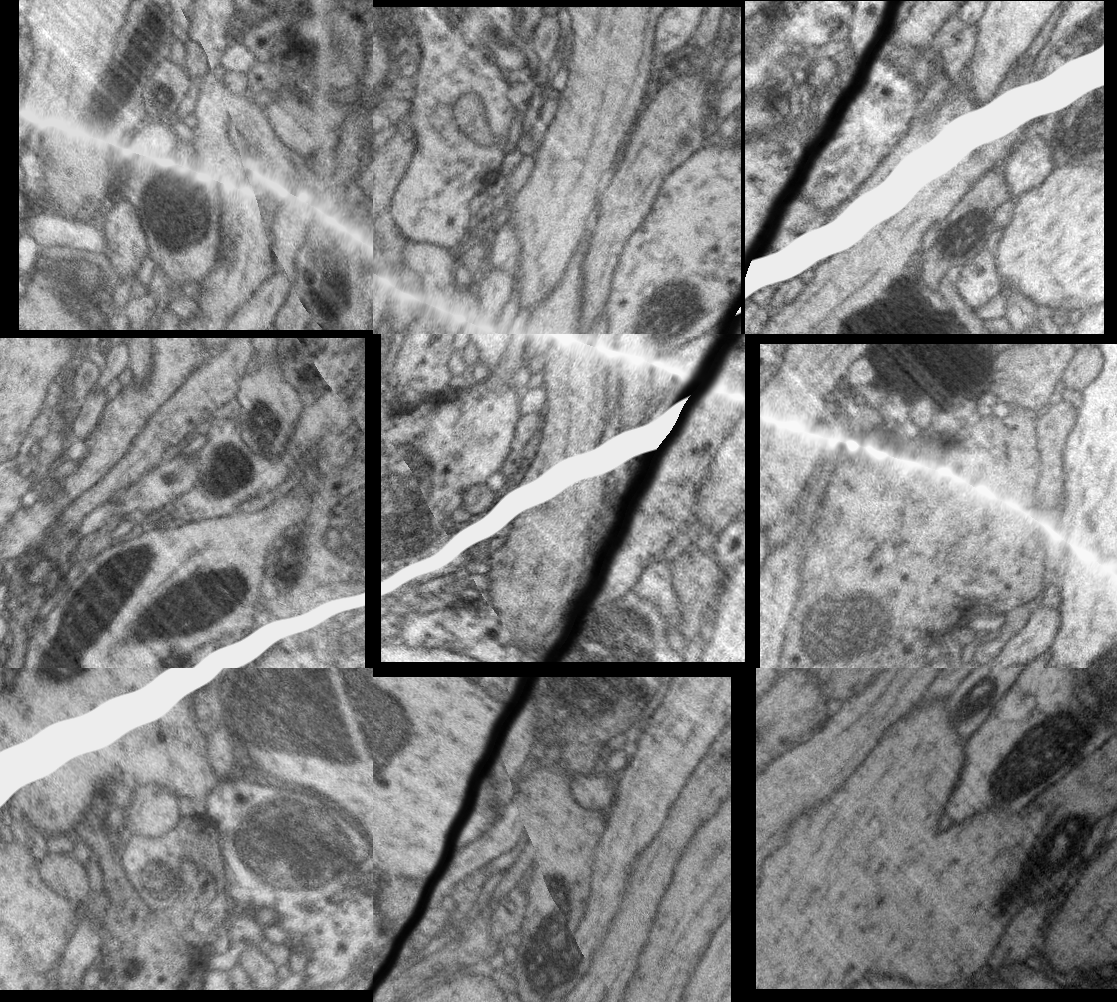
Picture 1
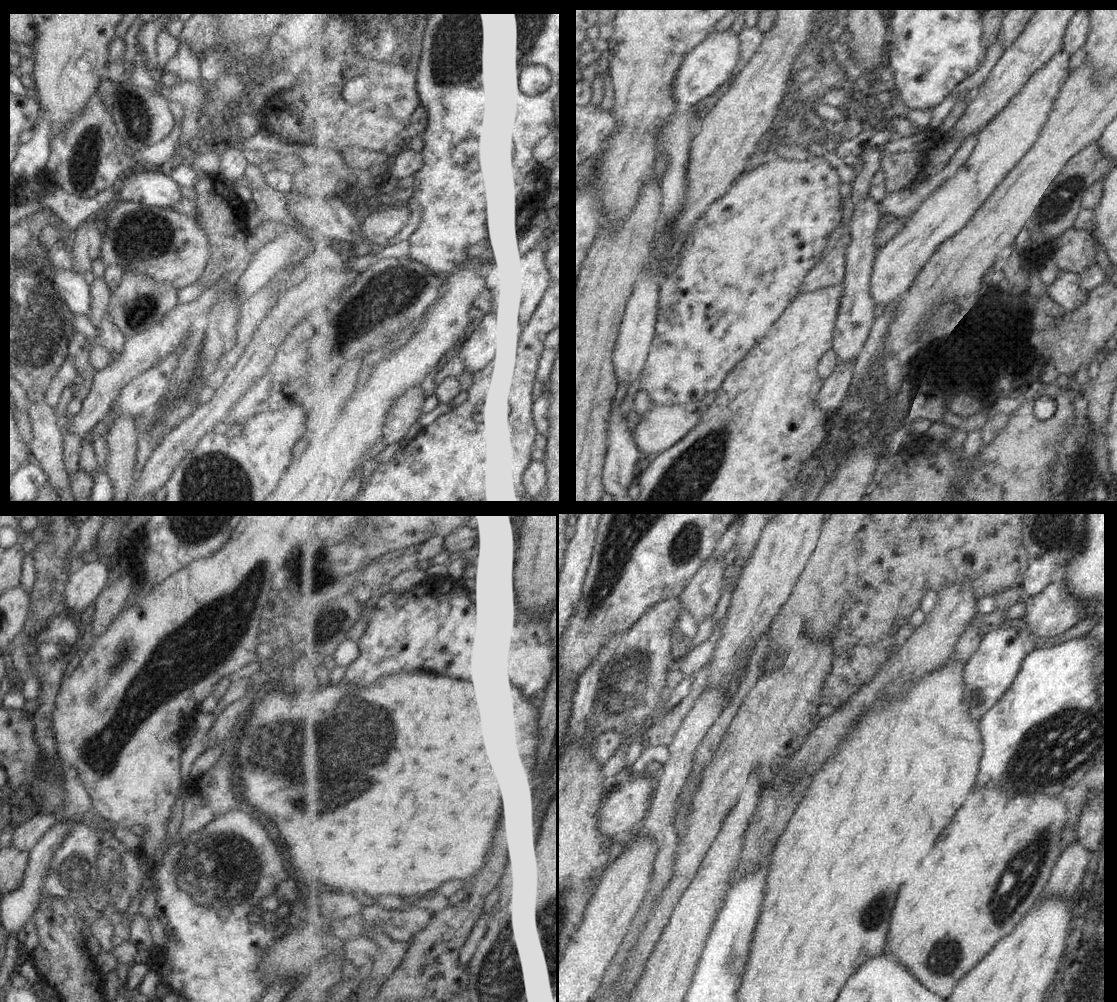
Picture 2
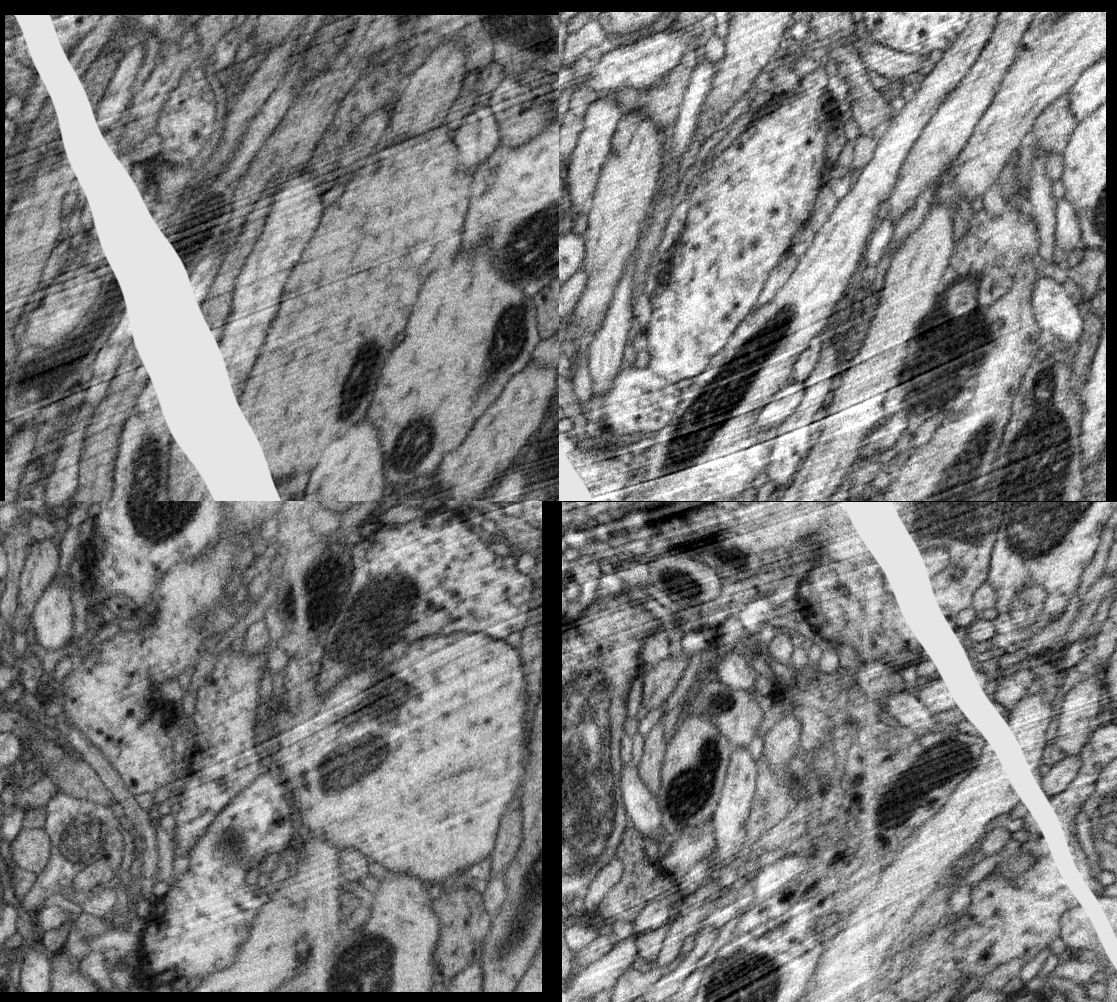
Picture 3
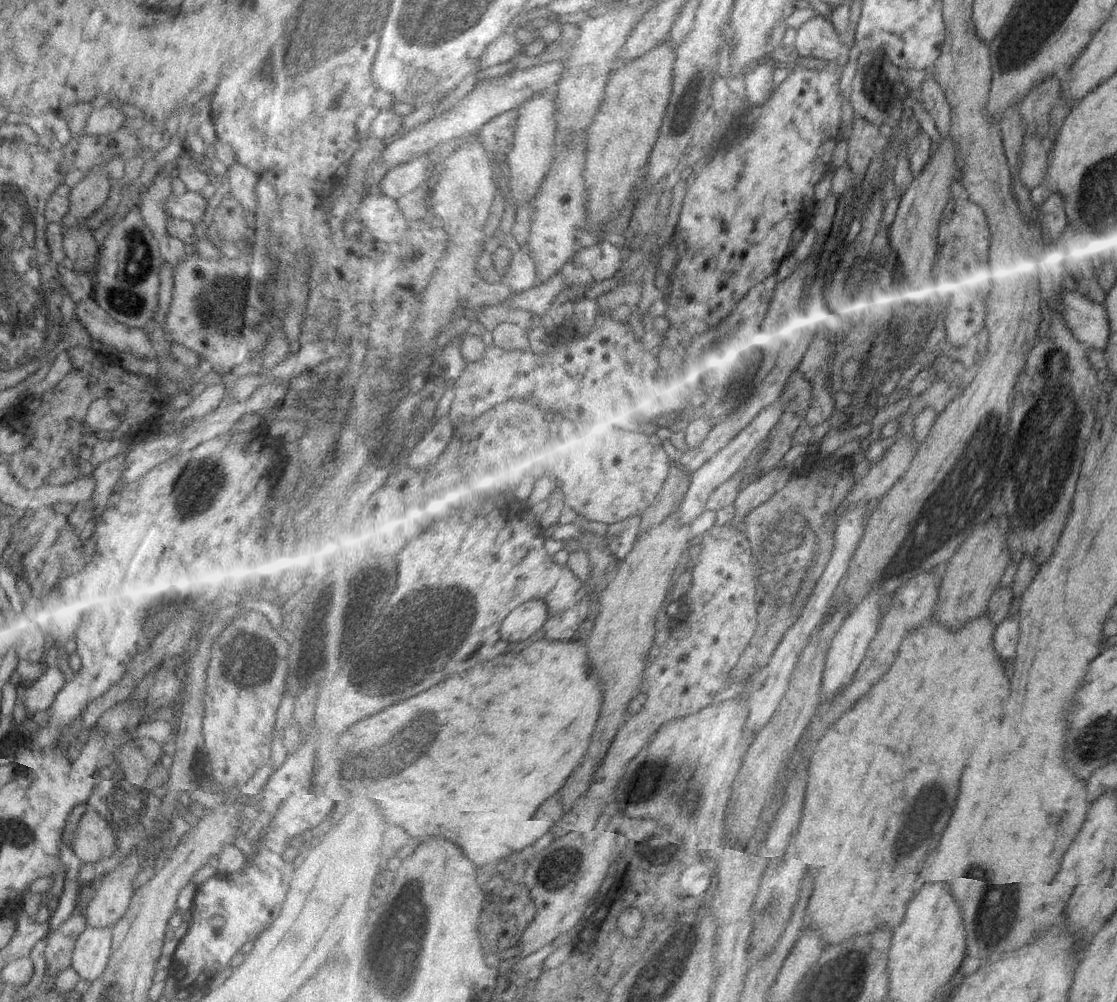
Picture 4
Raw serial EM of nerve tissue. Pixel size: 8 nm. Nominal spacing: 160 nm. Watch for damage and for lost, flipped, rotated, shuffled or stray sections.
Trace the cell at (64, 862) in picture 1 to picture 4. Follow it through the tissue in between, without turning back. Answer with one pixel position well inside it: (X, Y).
(94, 838)

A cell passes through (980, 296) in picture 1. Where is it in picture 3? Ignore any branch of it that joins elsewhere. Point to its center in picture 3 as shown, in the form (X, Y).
(1055, 309)

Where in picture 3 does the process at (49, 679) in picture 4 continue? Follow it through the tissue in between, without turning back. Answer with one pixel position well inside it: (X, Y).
(2, 749)

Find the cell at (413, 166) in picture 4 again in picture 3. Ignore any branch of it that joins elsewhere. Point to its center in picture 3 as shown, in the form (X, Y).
(939, 696)

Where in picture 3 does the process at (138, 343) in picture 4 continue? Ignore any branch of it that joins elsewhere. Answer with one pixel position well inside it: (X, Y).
(640, 809)

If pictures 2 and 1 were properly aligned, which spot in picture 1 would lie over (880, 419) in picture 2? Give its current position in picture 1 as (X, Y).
(845, 376)

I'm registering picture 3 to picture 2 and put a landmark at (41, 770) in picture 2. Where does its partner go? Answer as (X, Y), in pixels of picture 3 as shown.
(44, 757)

